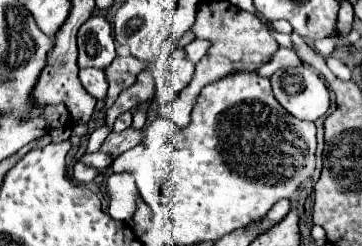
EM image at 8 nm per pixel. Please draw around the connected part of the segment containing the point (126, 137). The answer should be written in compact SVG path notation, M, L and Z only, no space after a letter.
M127 128L125 132L117 134L117 132L111 132L107 136L107 142L103 146L103 152L109 152L113 156L119 156L131 148L135 148L137 144L141 144L145 132L143 130L135 130L135 128Z

